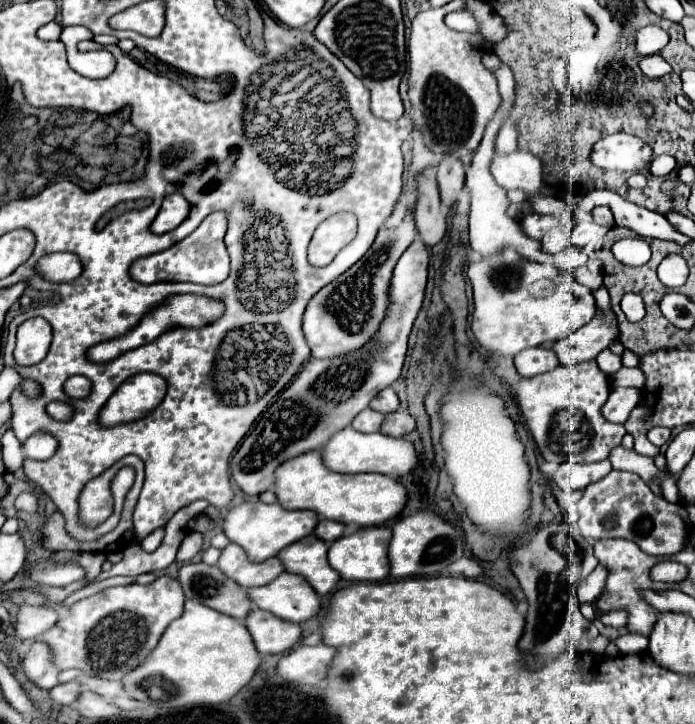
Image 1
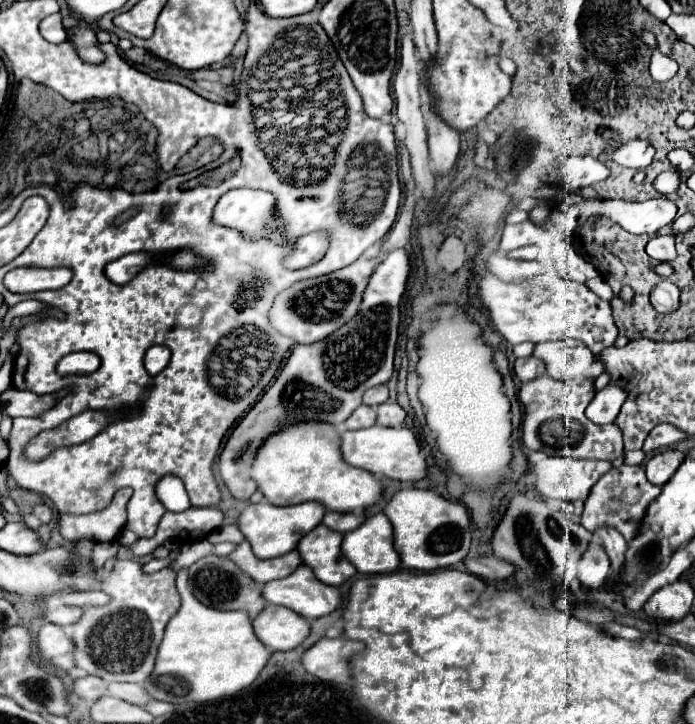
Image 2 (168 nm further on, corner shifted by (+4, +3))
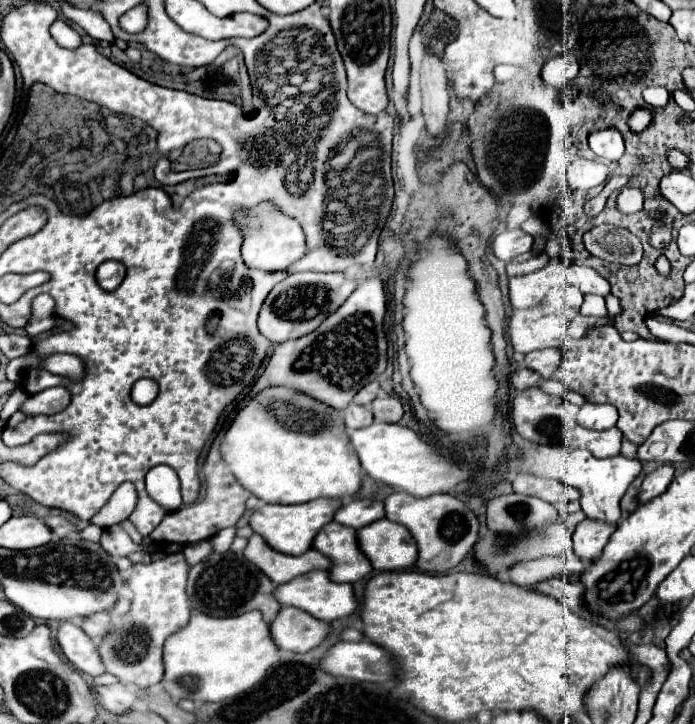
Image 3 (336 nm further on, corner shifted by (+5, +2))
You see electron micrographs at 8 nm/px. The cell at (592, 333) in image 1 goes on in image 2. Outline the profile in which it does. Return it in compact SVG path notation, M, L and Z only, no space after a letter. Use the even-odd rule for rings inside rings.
M578 339L538 343L534 355L546 363L548 375L560 381L568 381L584 373L594 361L592 351L588 351L588 347Z

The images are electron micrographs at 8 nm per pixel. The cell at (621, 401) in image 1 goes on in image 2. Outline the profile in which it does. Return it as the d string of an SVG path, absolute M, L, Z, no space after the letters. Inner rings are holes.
M606 385L602 391L596 393L592 403L586 407L586 417L590 421L594 421L596 425L614 423L614 419L620 413L620 407L624 405L626 397L628 397L628 393L622 387Z

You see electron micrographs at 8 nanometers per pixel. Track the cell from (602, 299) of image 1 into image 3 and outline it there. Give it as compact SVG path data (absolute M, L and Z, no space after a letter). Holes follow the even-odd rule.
M543 380L539 384L539 388L545 390L547 394L553 394L553 396L563 396L567 392L567 388L561 382L555 382L555 380Z

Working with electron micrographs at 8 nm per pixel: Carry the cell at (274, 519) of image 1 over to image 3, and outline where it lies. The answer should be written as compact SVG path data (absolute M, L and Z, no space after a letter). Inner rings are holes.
M333 498L333 500L311 500L305 504L297 504L297 506L281 506L281 504L265 504L261 510L257 510L251 516L251 528L261 534L267 544L283 554L291 554L291 556L299 556L303 552L307 552L313 544L313 538L317 536L317 532L329 524L337 512L337 508L343 504L343 500Z

